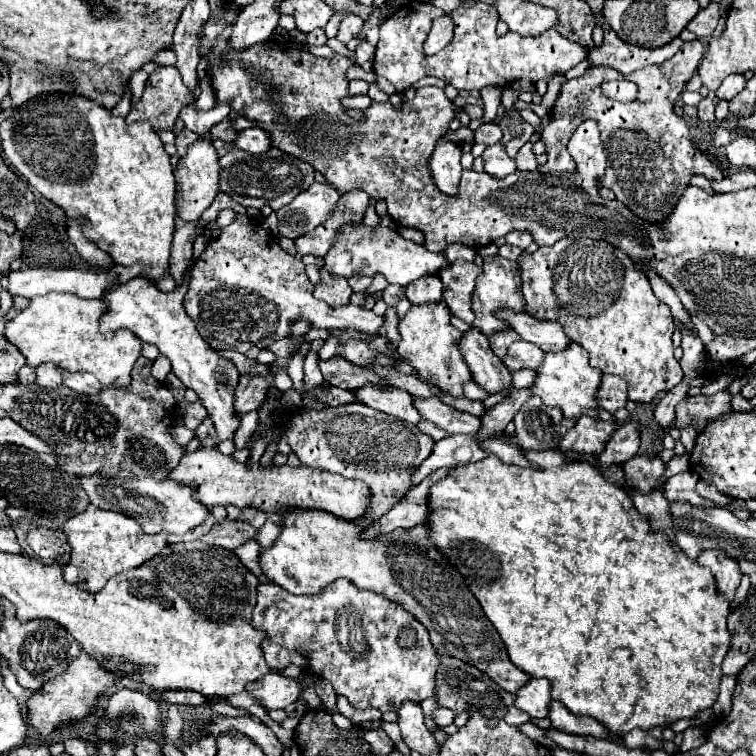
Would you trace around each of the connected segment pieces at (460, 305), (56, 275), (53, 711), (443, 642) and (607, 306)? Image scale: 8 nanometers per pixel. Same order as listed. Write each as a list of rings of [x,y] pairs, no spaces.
[[[457,261],[439,271],[439,279],[443,281],[443,299],[453,315],[463,319],[465,323],[473,323],[471,295],[477,285],[477,277],[481,275],[481,267],[467,261]]]
[[[115,265],[107,273],[97,273],[97,271],[81,271],[81,269],[21,269],[21,271],[11,271],[9,273],[9,293],[11,295],[21,295],[21,297],[35,297],[35,295],[47,295],[51,291],[71,291],[77,297],[85,299],[99,299],[103,291],[119,277],[119,281],[129,281],[133,277],[141,275],[141,265],[133,267],[121,267]]]
[[[81,653],[75,657],[67,671],[59,675],[57,679],[49,681],[43,685],[43,693],[35,693],[27,705],[29,705],[29,723],[41,733],[41,737],[47,737],[55,727],[69,723],[69,721],[79,721],[83,719],[93,705],[97,705],[99,695],[105,695],[107,689],[117,683],[117,673],[105,671],[105,667],[99,665],[91,655]]]
[[[287,511],[281,535],[259,555],[263,573],[293,595],[319,595],[327,583],[339,577],[349,579],[357,589],[379,593],[405,607],[425,625],[439,655],[451,655],[475,665],[511,693],[517,693],[531,679],[531,675],[511,663],[497,629],[485,617],[463,577],[457,575],[455,567],[427,541],[425,525],[395,529],[367,541],[359,539],[359,533],[361,527],[353,521],[339,519],[325,511]]]
[[[561,239],[551,247],[541,247],[533,255],[527,255],[521,265],[523,297],[527,301],[527,313],[537,319],[551,319],[561,323],[563,331],[591,355],[591,365],[619,375],[629,383],[629,399],[637,403],[651,403],[657,393],[675,387],[683,371],[673,357],[671,335],[675,331],[669,307],[659,301],[649,285],[649,279],[635,263],[617,247],[607,241],[593,239]]]

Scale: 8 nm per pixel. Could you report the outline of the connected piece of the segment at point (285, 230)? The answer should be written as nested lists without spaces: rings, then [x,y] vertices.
[[[313,183],[309,189],[301,191],[289,205],[277,211],[279,233],[289,239],[297,239],[303,233],[313,231],[329,215],[333,215],[339,203],[339,193],[329,183]]]

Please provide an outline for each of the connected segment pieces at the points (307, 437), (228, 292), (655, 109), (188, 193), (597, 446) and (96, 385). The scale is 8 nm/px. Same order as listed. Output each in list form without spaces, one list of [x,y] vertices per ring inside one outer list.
[[[345,403],[329,409],[291,409],[285,411],[279,425],[263,431],[269,443],[287,439],[299,461],[313,469],[339,473],[349,479],[361,479],[369,487],[369,511],[361,523],[383,517],[411,487],[411,473],[431,455],[433,439],[421,433],[413,423],[393,419],[361,403]]]
[[[235,215],[233,223],[221,229],[221,235],[211,239],[197,259],[191,271],[191,285],[185,295],[185,311],[195,321],[197,331],[215,351],[231,349],[231,351],[249,351],[253,345],[259,349],[269,347],[273,341],[287,337],[293,331],[293,323],[297,319],[307,319],[315,329],[333,329],[341,327],[345,331],[361,331],[365,335],[377,335],[381,323],[385,323],[383,315],[373,311],[345,305],[339,309],[331,309],[313,297],[313,283],[305,273],[305,265],[301,259],[285,253],[279,243],[275,243],[273,235],[261,227],[259,221],[251,221],[247,215]]]
[[[695,39],[683,43],[683,47],[669,61],[661,65],[647,65],[624,77],[639,85],[639,101],[635,101],[635,105],[617,105],[603,95],[603,83],[619,80],[619,72],[611,67],[594,66],[583,75],[565,81],[553,105],[551,121],[541,133],[541,141],[547,147],[547,163],[539,165],[539,171],[573,171],[573,159],[565,149],[569,135],[585,119],[595,119],[607,153],[607,187],[621,203],[647,221],[663,221],[671,213],[677,199],[689,185],[691,175],[699,173],[707,179],[723,179],[725,173],[719,161],[691,143],[685,119],[673,109],[687,81],[697,73],[703,55],[705,45]]]
[[[197,141],[189,145],[187,155],[179,159],[175,169],[177,179],[177,213],[183,221],[197,221],[219,193],[219,153],[213,141]]]
[[[581,417],[577,419],[575,427],[561,439],[559,451],[561,453],[579,453],[579,455],[599,455],[605,449],[615,425],[611,421]]]
[[[65,371],[63,373],[63,385],[67,385],[69,389],[73,389],[77,393],[87,393],[87,395],[101,391],[99,379],[93,373],[87,373],[87,371],[77,371],[77,373]]]

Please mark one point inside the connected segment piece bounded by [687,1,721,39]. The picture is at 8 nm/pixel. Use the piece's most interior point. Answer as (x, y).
(705, 21)

